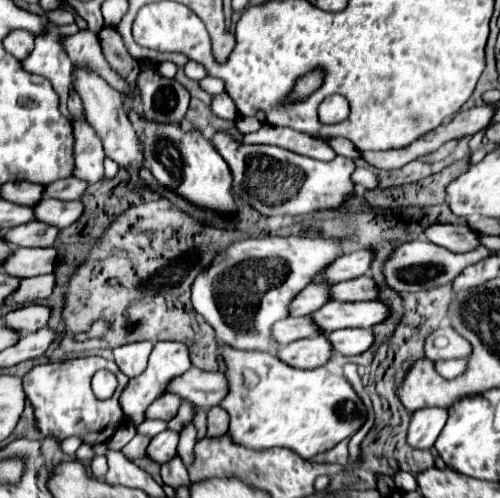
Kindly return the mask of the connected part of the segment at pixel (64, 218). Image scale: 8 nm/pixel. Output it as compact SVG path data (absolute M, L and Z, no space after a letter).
M46 198L42 204L36 204L34 212L38 212L38 220L46 224L54 224L58 228L68 228L80 220L84 214L84 204L80 200L66 202L56 198Z

